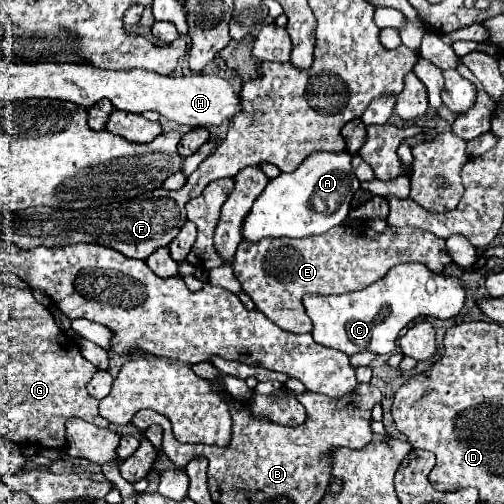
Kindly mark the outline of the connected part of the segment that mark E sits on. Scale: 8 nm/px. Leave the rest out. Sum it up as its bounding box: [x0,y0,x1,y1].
[233,225,451,333]

